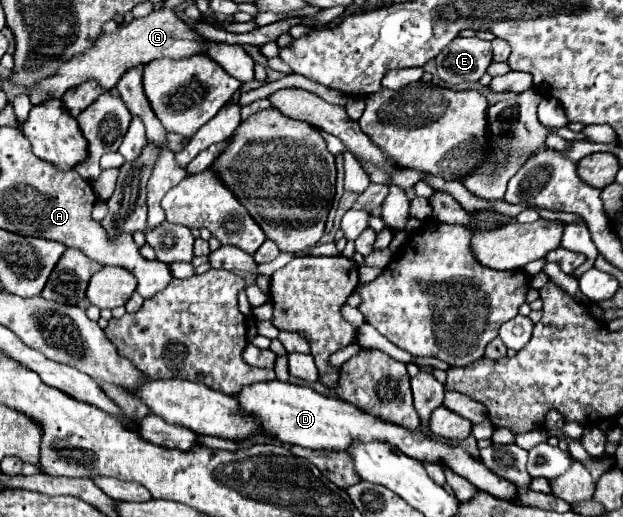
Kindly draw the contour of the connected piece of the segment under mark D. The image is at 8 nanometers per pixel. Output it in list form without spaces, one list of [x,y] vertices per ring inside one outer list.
[[[280,380],[256,382],[256,384],[244,386],[240,390],[240,394],[236,394],[236,400],[238,400],[240,410],[258,422],[260,434],[278,438],[280,442],[286,442],[286,444],[298,444],[298,446],[312,448],[312,450],[320,450],[320,448],[346,450],[346,446],[348,446],[348,442],[352,442],[352,438],[360,438],[364,442],[386,440],[392,446],[396,446],[400,452],[404,452],[412,458],[418,458],[420,462],[446,464],[448,468],[456,470],[456,474],[470,480],[478,490],[484,490],[496,498],[512,500],[514,494],[518,492],[516,486],[512,486],[510,482],[504,482],[502,478],[496,478],[496,474],[492,474],[480,460],[474,460],[466,450],[440,444],[422,432],[410,432],[400,426],[380,422],[380,420],[364,414],[356,406],[352,406],[336,396],[322,396],[308,386],[296,386],[296,384],[280,382]]]

